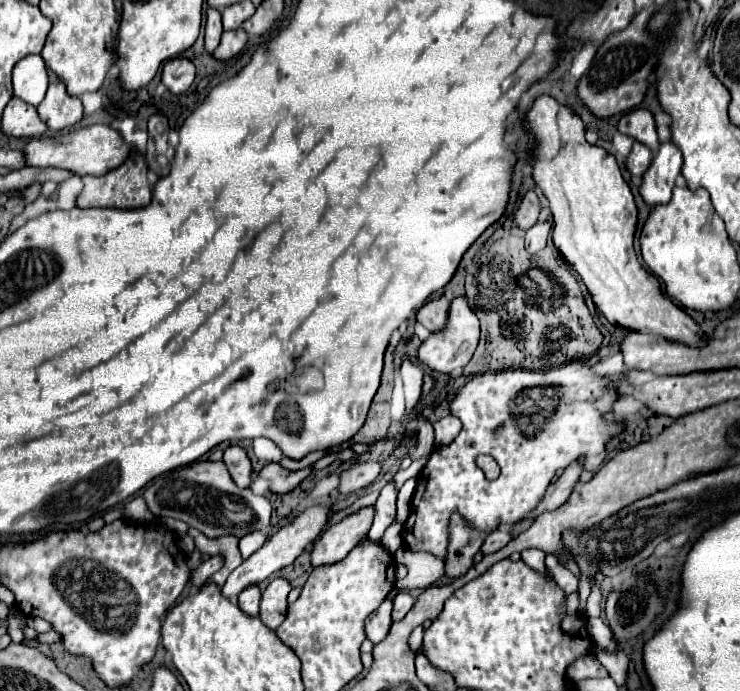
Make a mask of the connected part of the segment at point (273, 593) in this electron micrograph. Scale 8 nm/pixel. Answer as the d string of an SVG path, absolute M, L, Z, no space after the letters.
M274 579L262 593L262 603L260 603L260 619L262 623L276 631L286 617L288 611L288 593L292 591L292 585L286 579Z

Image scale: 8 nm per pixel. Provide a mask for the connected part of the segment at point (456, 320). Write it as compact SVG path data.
M456 297L452 299L450 311L448 311L448 325L444 325L440 333L430 333L430 337L420 345L418 361L438 373L452 373L456 369L462 369L472 359L474 349L478 345L478 337L480 337L480 323L476 313L472 313L464 297Z

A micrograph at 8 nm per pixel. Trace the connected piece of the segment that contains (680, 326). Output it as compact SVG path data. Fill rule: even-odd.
M540 95L534 101L534 105L524 117L524 127L536 141L532 149L532 159L534 159L532 177L536 185L542 189L544 197L548 199L548 207L554 217L554 233L552 233L554 245L564 257L564 261L570 263L570 267L580 275L598 311L612 325L638 331L638 333L654 333L668 341L676 341L688 347L704 347L708 339L704 331L700 329L700 325L684 309L680 309L670 299L666 299L662 295L660 281L638 263L638 257L632 245L634 233L636 233L638 211L636 211L632 191L628 183L624 181L614 155L610 155L606 149L598 149L596 145L590 145L584 139L582 119L570 107L558 103L550 95Z

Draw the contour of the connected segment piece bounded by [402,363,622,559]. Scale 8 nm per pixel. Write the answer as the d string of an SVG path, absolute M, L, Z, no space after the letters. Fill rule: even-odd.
M572 363L572 365L564 365L564 367L558 367L558 369L550 369L550 371L508 369L508 371L500 371L500 373L482 373L482 375L476 375L468 385L464 385L464 387L458 391L458 395L454 397L454 401L452 401L452 405L450 405L452 415L462 421L462 431L460 431L460 435L458 435L450 445L434 447L434 451L432 451L432 455L430 455L430 461L428 461L426 467L422 469L422 477L426 479L426 489L424 489L424 493L422 493L422 499L416 499L416 493L414 493L414 497L412 497L412 501L410 501L410 515L408 515L406 523L404 523L404 533L402 533L404 545L406 545L410 551L428 551L428 553L432 553L432 555L444 559L444 557L448 555L448 525L450 525L450 517L452 517L454 513L460 513L460 517L464 517L464 521L468 521L472 529L476 529L476 531L480 531L480 533L492 533L494 529L498 529L498 527L502 527L502 525L514 525L514 523L522 521L528 513L532 513L532 509L536 509L536 505L538 505L540 499L544 497L544 493L546 493L546 489L548 489L548 485L550 485L550 481L552 481L552 477L556 475L558 467L568 467L574 459L578 459L580 455L586 455L584 469L586 469L586 471L596 471L596 469L602 465L604 457L606 457L606 441L608 441L612 435L616 435L616 433L622 431L622 425L620 425L620 423L616 423L616 421L614 421L614 423L606 423L606 421L602 419L602 415L608 413L608 411L612 409L612 403L616 401L616 391L614 391L614 389L606 389L606 385L608 385L608 379L594 375L594 373L590 371L590 367L584 365L584 363ZM496 425L504 425L504 429L500 431L500 435L492 435L492 429L494 429ZM480 453L492 455L492 457L496 459L496 463L500 465L500 477L498 477L498 479L488 481L488 479L484 477L484 471L482 471L480 467L474 467L474 457L478 457Z

